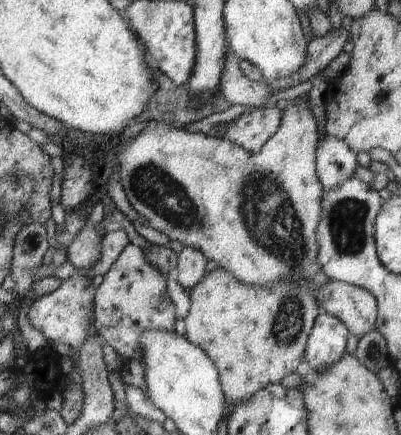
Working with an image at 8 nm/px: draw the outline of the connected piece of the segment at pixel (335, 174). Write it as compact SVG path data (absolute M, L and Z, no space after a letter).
M322 136L316 148L316 169L325 189L338 187L346 178L353 177L357 164L357 154L340 138Z

